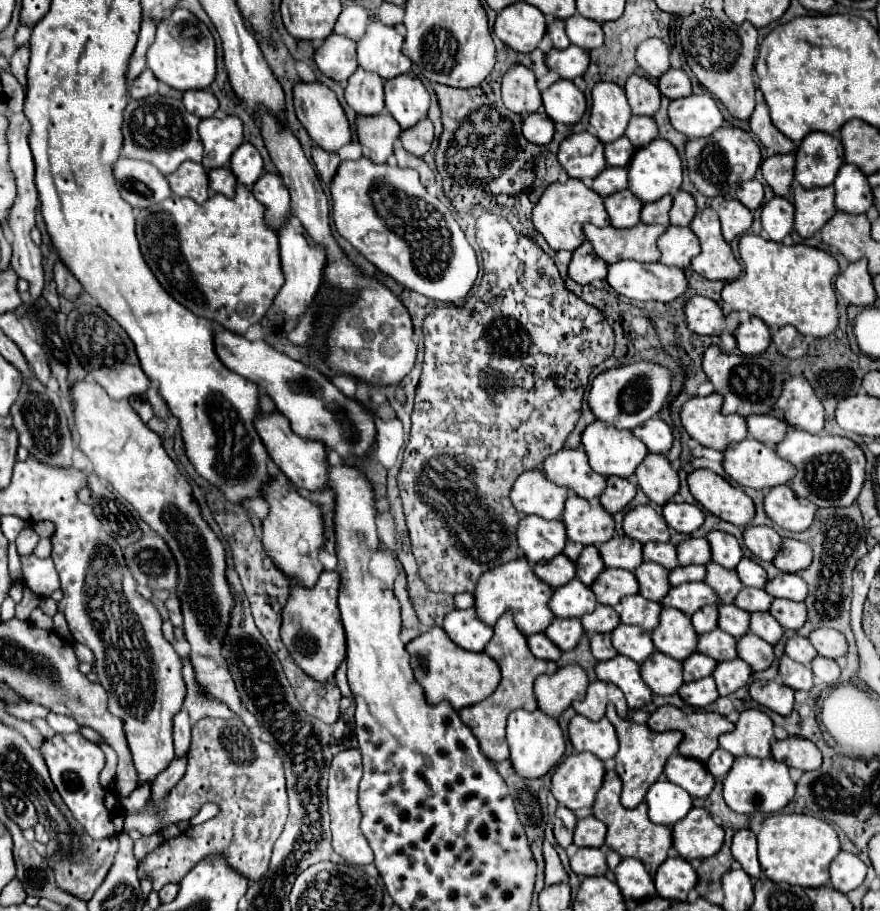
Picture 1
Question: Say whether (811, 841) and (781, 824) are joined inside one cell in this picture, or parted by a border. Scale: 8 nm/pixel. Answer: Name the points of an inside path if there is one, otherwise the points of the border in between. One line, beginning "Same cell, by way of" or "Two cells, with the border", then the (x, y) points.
Same cell, by way of (796, 837)

